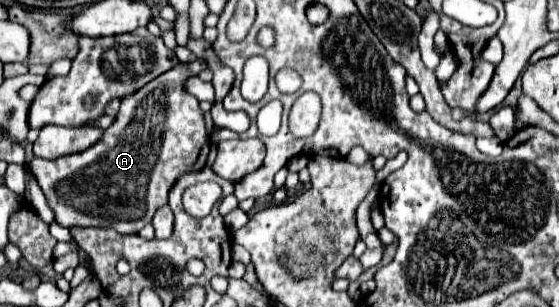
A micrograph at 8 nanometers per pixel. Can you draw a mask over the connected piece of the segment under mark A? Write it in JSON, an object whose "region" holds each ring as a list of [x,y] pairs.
{"region":[[[204,60],[180,62],[170,72],[158,76],[132,96],[120,102],[118,116],[114,124],[104,132],[102,140],[84,152],[68,154],[58,160],[34,158],[30,162],[30,172],[38,180],[46,204],[52,208],[56,222],[60,226],[102,226],[102,228],[132,228],[138,234],[154,216],[154,212],[168,202],[168,192],[184,172],[198,170],[206,166],[210,152],[210,140],[204,126],[204,114],[198,106],[196,96],[188,94],[184,82],[198,76],[206,68]]]}

